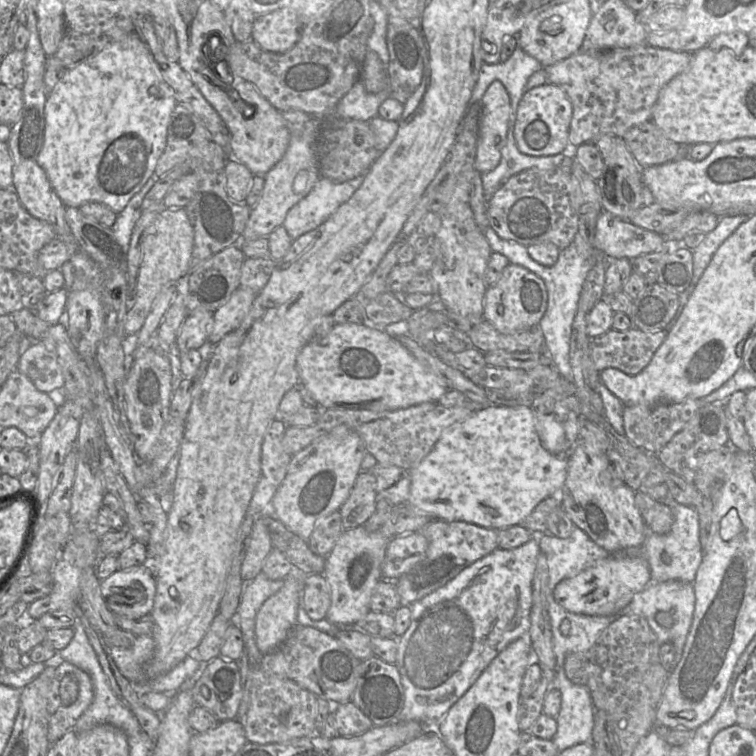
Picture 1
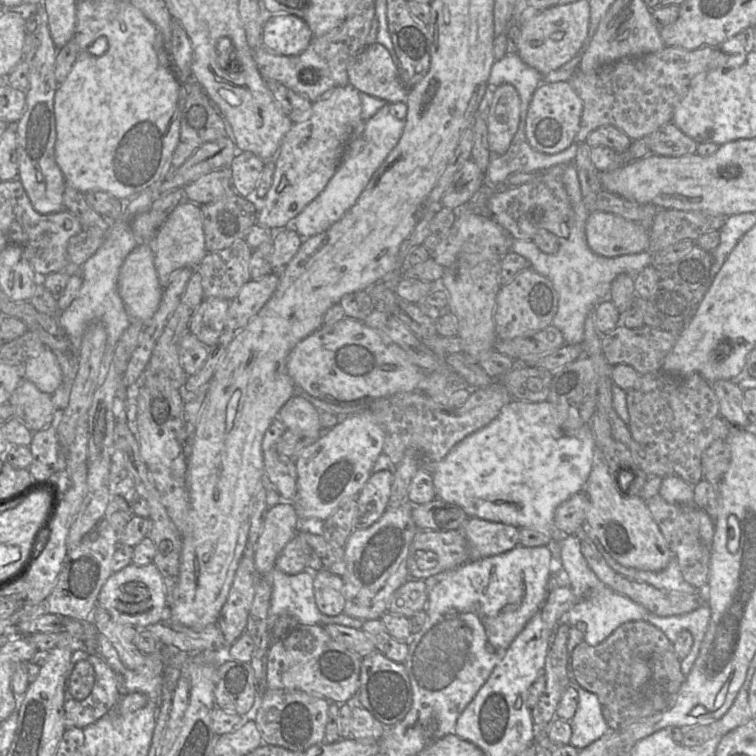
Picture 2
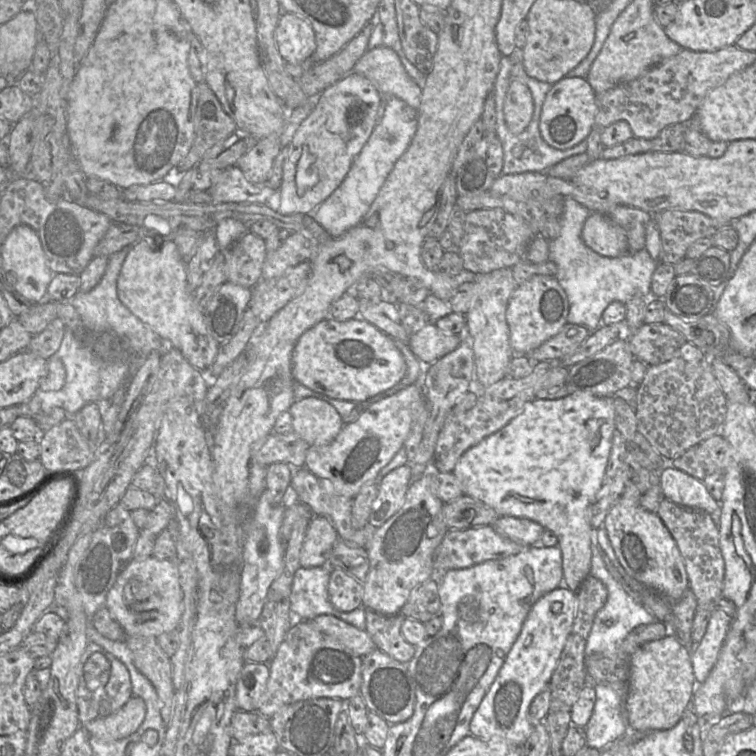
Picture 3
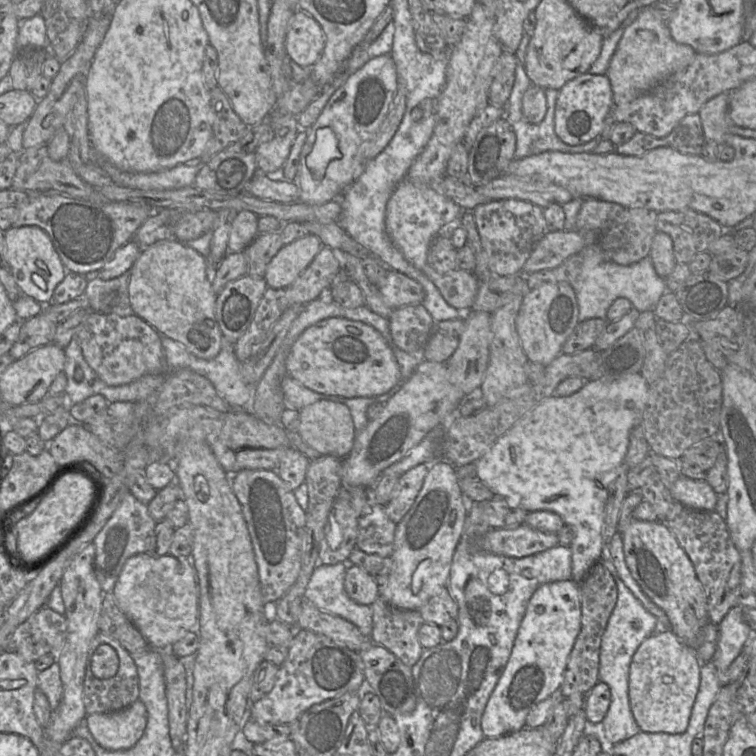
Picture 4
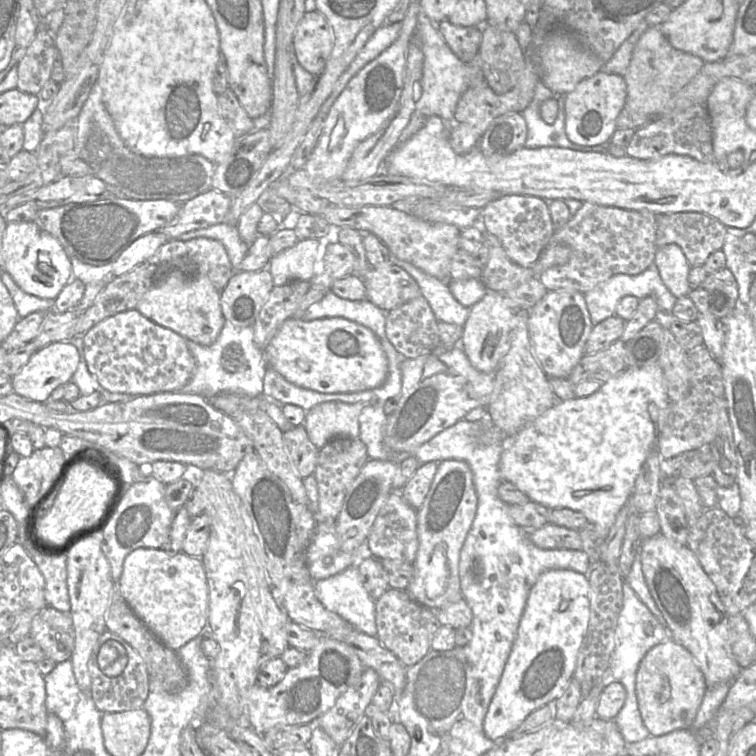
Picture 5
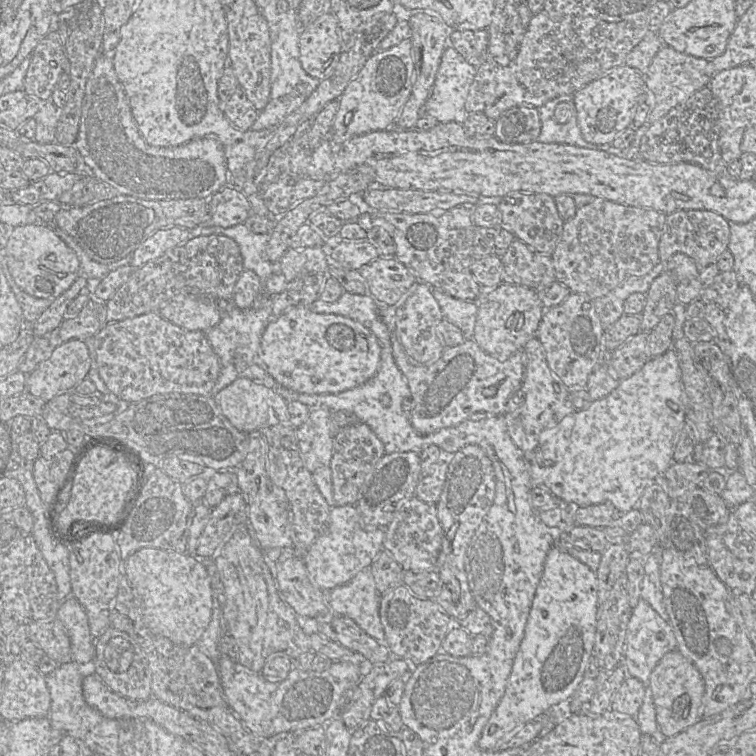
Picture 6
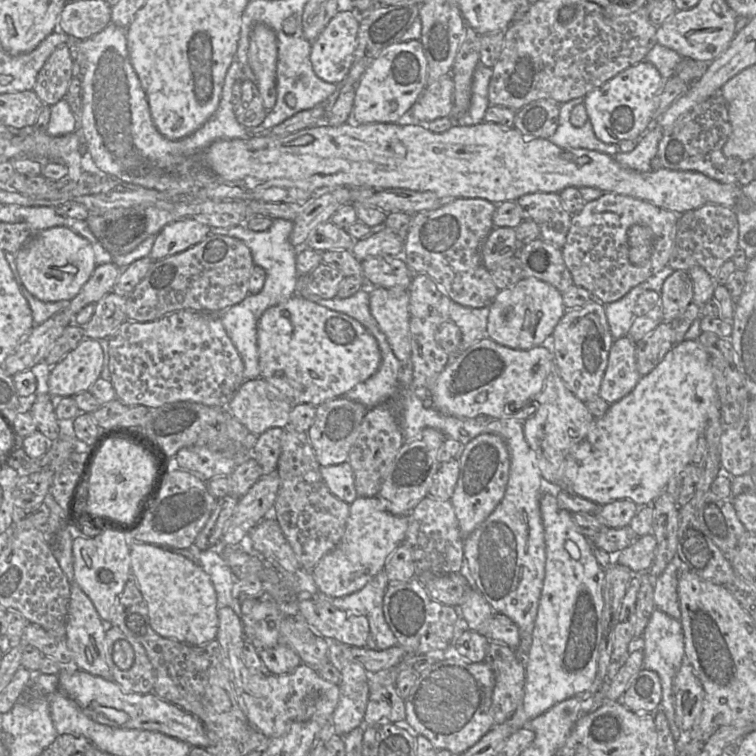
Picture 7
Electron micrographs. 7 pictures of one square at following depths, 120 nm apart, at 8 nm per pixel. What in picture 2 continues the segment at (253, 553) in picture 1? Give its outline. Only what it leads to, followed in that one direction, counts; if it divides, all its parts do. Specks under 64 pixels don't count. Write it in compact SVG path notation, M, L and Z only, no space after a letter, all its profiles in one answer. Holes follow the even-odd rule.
M291 502L278 503L268 510L253 556L255 567L262 576L273 570L277 556L294 538L298 520Z

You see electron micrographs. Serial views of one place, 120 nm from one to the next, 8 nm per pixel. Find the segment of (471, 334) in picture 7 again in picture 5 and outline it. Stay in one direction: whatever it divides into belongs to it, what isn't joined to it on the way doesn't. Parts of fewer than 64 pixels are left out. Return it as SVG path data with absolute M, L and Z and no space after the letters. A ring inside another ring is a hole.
M391 254L390 262L405 270L417 282L421 295L428 302L437 321L463 327L469 315L469 309L461 305L452 295L448 284L425 273L409 262L400 260Z

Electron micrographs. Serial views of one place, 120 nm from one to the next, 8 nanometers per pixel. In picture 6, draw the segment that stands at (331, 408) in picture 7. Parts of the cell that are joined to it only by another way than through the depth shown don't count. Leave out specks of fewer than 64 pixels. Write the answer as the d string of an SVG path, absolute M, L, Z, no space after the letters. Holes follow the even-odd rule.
M311 409L307 420L296 428L299 450L308 471L329 466L336 429L329 409Z

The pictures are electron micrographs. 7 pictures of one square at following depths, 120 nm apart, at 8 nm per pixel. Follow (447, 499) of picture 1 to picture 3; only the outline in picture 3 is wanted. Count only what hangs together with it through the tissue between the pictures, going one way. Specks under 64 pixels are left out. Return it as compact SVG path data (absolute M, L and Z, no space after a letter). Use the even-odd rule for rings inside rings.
M576 391L558 399L534 399L525 404L523 410L499 431L481 440L469 448L457 461L451 473L458 480L463 495L474 497L492 507L500 516L527 518L539 523L545 530L552 531L557 539L557 546L562 554L563 584L573 592L578 591L582 582L590 573L592 558L592 531L590 525L590 504L602 486L612 446L615 426L614 396L597 397L584 391Z

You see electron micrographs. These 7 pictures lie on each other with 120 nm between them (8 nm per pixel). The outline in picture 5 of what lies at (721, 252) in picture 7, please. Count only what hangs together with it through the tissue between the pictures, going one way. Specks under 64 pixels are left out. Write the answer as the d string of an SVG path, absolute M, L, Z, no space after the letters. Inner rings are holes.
M677 212L663 214L659 217L656 230L656 246L677 244L685 254L691 267L702 266L709 255L720 250L725 242L727 227L717 218L702 212Z

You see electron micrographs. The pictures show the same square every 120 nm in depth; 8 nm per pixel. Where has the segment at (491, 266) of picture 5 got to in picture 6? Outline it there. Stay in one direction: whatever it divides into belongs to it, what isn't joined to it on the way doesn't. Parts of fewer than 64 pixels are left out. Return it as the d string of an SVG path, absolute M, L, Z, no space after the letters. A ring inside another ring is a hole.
M517 238L499 257L503 264L502 283L542 289L557 281L551 255L537 252Z

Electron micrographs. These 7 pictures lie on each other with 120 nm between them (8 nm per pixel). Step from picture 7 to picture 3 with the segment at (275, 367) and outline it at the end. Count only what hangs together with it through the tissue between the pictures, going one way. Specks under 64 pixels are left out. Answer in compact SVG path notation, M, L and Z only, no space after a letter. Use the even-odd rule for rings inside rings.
M327 317L306 330L292 352L292 377L308 389L330 398L363 402L395 387L404 377L406 364L394 340L362 318L337 321Z

